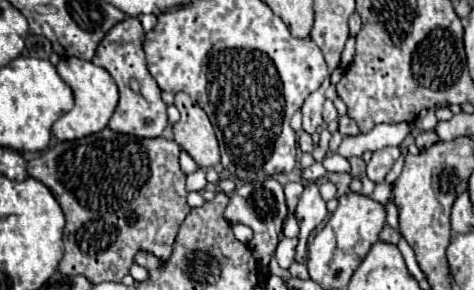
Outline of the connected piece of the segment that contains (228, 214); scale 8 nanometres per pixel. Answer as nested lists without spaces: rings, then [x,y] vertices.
[[[271,177],[257,181],[257,183],[245,183],[241,187],[237,187],[235,191],[231,191],[229,195],[229,203],[225,207],[225,221],[229,221],[231,225],[243,223],[247,227],[253,229],[255,237],[249,243],[253,257],[267,267],[271,261],[271,255],[275,253],[275,247],[279,243],[279,233],[283,229],[283,221],[287,217],[287,205],[285,205],[285,195],[283,195],[283,185]]]

